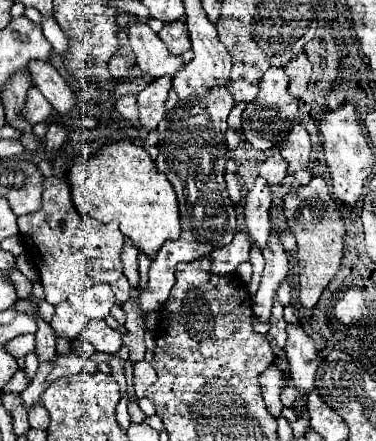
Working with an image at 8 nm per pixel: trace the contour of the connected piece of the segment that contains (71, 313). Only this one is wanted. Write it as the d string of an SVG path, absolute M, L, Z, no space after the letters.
M62 301L56 305L56 313L54 313L50 325L52 325L56 337L64 337L68 341L74 341L84 333L88 319L84 315L78 315L68 301Z

